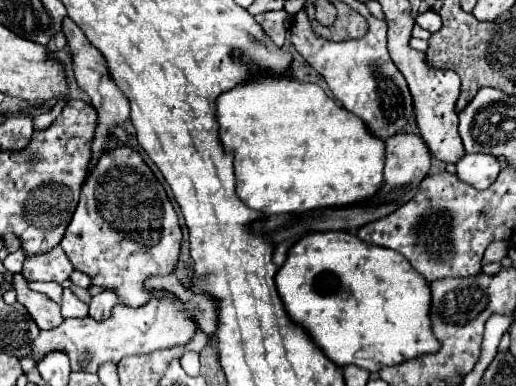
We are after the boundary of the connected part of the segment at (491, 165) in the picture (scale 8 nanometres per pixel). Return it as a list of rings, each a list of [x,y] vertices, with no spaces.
[[[466,154],[458,164],[458,178],[478,190],[488,188],[500,174],[498,158],[490,154]]]

